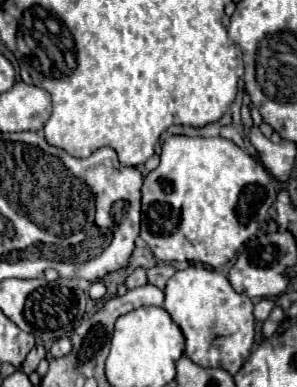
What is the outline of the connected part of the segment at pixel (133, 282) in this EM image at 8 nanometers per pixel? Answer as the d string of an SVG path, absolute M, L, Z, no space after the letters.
M138 268L138 270L134 270L128 278L126 278L126 282L124 282L124 286L130 290L130 288L138 288L138 286L144 286L148 280L146 280L146 270L144 268Z

